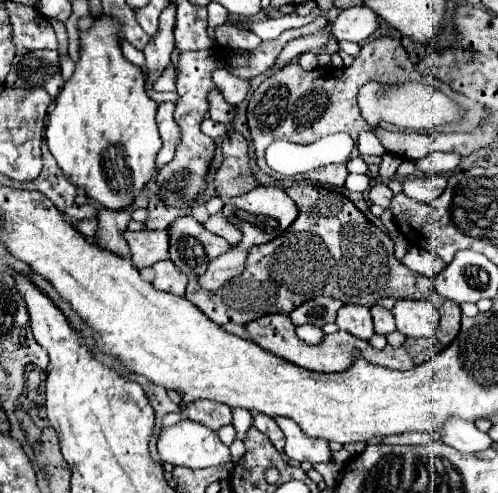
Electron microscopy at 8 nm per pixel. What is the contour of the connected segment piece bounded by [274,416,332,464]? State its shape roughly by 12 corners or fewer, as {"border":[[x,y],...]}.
{"border":[[274,416],[284,452],[298,462],[330,462],[326,440],[306,436],[292,418]]}

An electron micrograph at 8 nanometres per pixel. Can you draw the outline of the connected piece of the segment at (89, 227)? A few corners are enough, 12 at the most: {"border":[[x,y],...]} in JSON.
{"border":[[96,218],[72,222],[74,230],[92,238],[98,226]]}

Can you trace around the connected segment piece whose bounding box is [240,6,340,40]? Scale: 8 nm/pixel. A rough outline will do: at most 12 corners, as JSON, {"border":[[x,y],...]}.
{"border":[[314,8],[308,16],[286,14],[262,22],[240,20],[262,40],[274,40],[288,28],[300,28],[318,16],[328,22],[340,14]]}

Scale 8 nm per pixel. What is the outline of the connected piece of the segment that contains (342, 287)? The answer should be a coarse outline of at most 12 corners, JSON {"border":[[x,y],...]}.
{"border":[[286,188],[288,232],[186,298],[212,322],[290,314],[316,296],[430,300],[446,348],[460,306],[394,256],[340,192]]}

